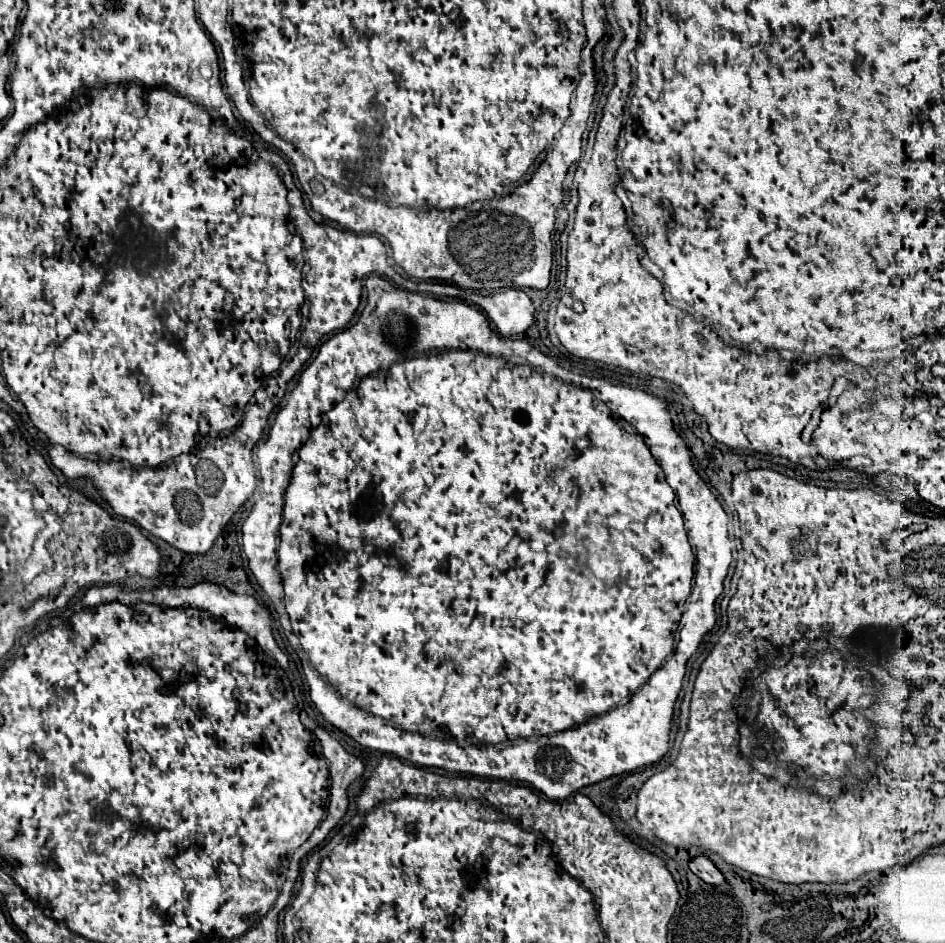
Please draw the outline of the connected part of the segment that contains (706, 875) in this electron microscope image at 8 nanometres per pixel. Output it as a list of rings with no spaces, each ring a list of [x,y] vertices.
[[[695,856],[689,860],[689,868],[693,874],[697,874],[707,884],[723,884],[723,874],[715,868],[715,864],[707,856]]]

